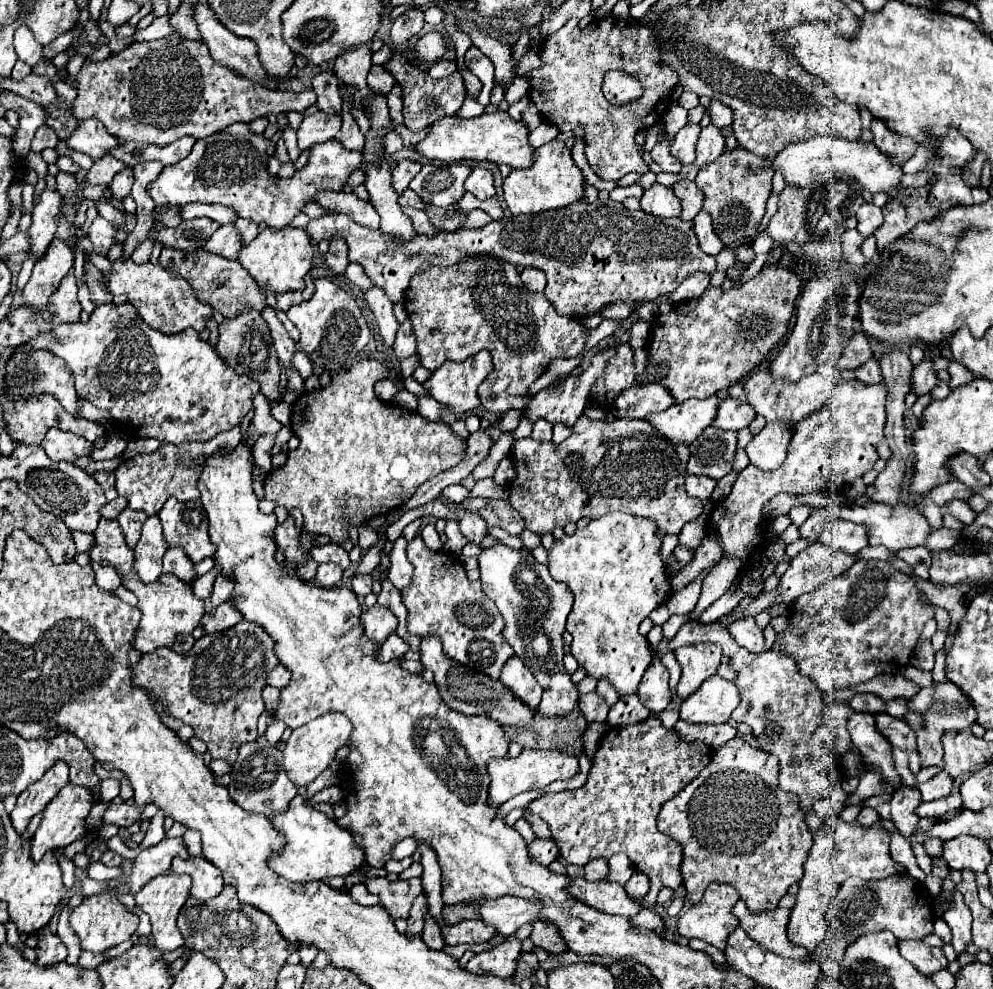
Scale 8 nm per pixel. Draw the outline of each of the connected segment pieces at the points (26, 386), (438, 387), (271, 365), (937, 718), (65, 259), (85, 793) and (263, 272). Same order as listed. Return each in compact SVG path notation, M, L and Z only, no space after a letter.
M15 350L11 360L7 362L5 386L13 398L29 398L35 394L53 394L69 414L75 414L75 418L81 416L77 410L79 394L75 390L75 378L73 378L71 370L67 370L65 362L61 358L57 358L55 354L51 354L49 350L37 350L37 352Z
M481 350L479 354L475 354L473 358L467 358L465 362L445 362L439 370L435 370L435 374L429 376L429 380L423 384L423 388L427 390L427 394L431 398L435 398L441 406L445 406L447 410L451 410L453 414L461 416L467 412L473 412L479 408L479 396L477 396L477 386L487 378L487 374L491 372L493 362L491 362L491 354L487 350Z
M243 310L243 314L237 314L231 320L223 320L219 324L219 340L215 350L223 358L227 366L231 366L237 374L245 374L261 384L261 392L267 400L275 402L281 394L281 364L275 354L275 346L271 342L271 332L267 330L267 322L263 322L263 316L257 310Z
M943 682L943 684L935 684L935 692L933 692L933 704L927 712L921 714L923 720L923 730L917 730L917 748L919 748L919 756L921 756L921 766L933 766L939 764L943 760L941 754L941 736L943 732L959 732L963 728L969 728L975 720L977 720L977 710L975 706L971 706L971 700L967 696L963 696L963 692L953 684L953 682Z
M53 238L45 258L35 264L33 274L23 288L23 304L29 308L47 306L63 276L73 268L73 250L59 238Z
M67 784L63 790L59 790L59 794L47 804L47 808L43 810L43 818L31 838L31 860L39 862L43 858L45 852L49 850L57 850L57 848L65 848L75 840L81 840L87 832L85 828L85 818L91 812L93 804L91 804L91 792L87 788L81 786L73 786Z
M265 228L251 244L239 250L239 262L243 264L243 268L255 278L255 282L261 288L273 294L303 290L305 288L303 278L311 268L311 258L313 246L309 242L309 236L301 228L281 228L281 230Z

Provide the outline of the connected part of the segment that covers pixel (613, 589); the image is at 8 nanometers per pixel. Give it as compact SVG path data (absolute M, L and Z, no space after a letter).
M607 512L575 534L555 540L547 550L551 576L565 582L575 594L575 606L567 618L567 632L573 636L571 654L587 676L607 678L621 698L637 692L641 676L653 660L647 638L639 634L639 624L671 594L659 550L657 524L625 512Z

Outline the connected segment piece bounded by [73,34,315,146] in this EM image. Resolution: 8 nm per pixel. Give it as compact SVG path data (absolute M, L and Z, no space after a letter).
M173 34L169 38L151 40L151 42L135 42L127 46L119 54L111 54L103 62L87 62L83 64L79 72L79 92L77 100L73 104L73 114L77 120L97 118L103 122L103 126L119 140L125 142L147 142L157 146L167 146L183 136L193 138L207 138L219 130L225 130L227 126L235 122L253 122L255 118L263 118L269 114L279 114L287 110L305 112L309 106L315 104L313 90L305 90L299 94L281 92L281 90L267 90L249 78L243 78L229 70L223 64L217 64L205 42L201 40L187 40L179 34Z

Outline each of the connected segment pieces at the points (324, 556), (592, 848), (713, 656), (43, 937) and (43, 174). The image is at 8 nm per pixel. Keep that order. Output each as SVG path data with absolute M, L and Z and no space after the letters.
M323 544L323 546L315 546L311 548L311 558L317 562L317 564L327 564L327 562L335 562L337 566L341 566L343 570L347 570L351 566L351 560L349 560L349 554L337 546L337 544Z
M647 718L645 722L633 726L611 726L607 734L603 734L603 742L599 742L599 752L595 752L591 772L587 782L579 790L565 790L557 794L545 794L533 800L527 810L531 814L541 816L553 834L553 840L559 846L559 854L575 866L585 866L593 858L611 858L613 854L627 854L631 864L645 872L651 882L651 890L645 902L651 906L657 902L657 894L661 888L679 888L681 880L681 860L683 850L679 842L661 834L657 830L657 812L665 800L677 796L699 772L711 762L713 750L703 742L685 742L675 730L667 730L661 726L657 718Z
M691 644L675 650L683 674L677 684L677 694L687 698L693 694L709 676L713 676L721 664L721 648L717 644Z
M49 928L39 930L37 934L39 944L37 944L37 966L53 966L59 964L67 958L67 948L59 940L59 936L53 936Z
M29 152L27 160L25 160L25 166L37 172L37 184L35 184L35 198L37 198L37 196L41 194L41 190L45 190L45 178L47 178L47 164L43 162L41 154Z

